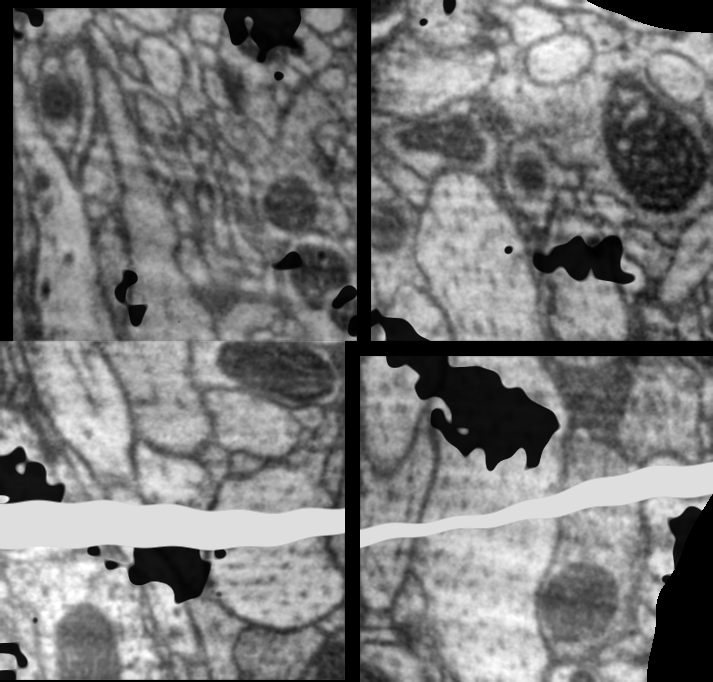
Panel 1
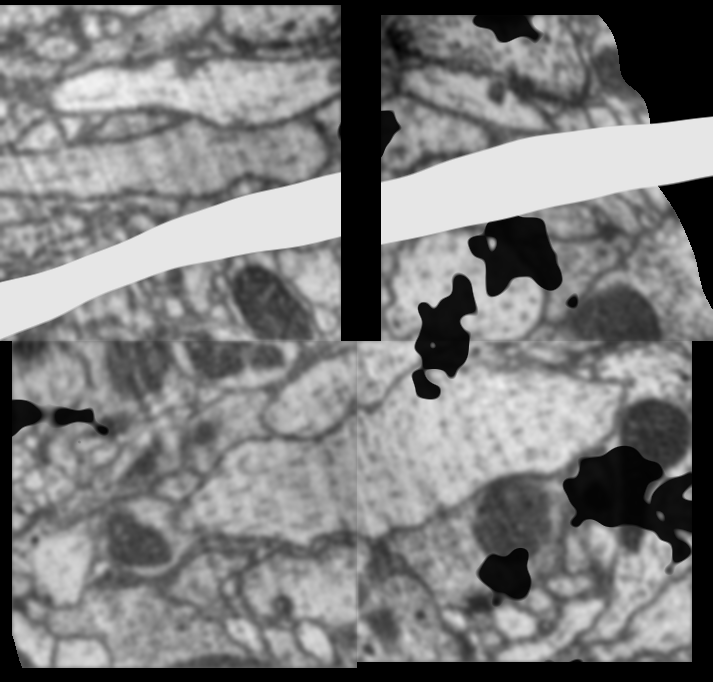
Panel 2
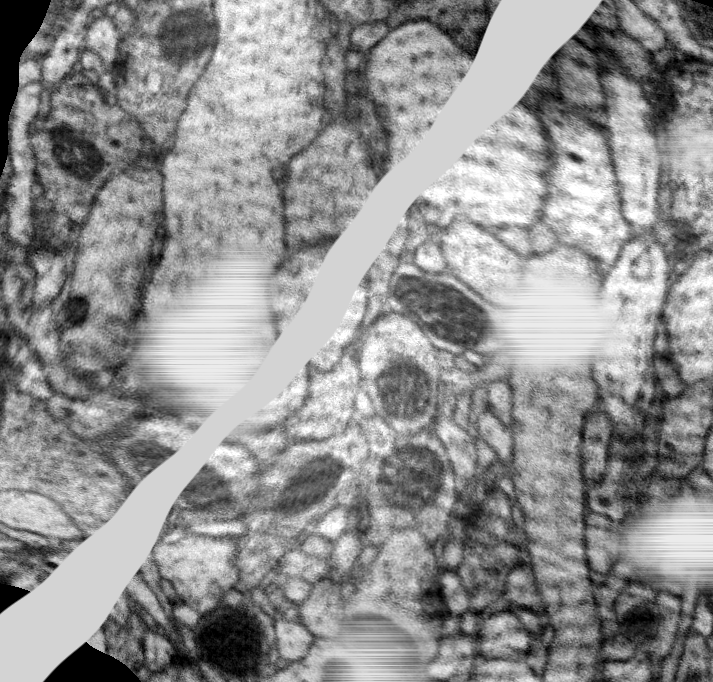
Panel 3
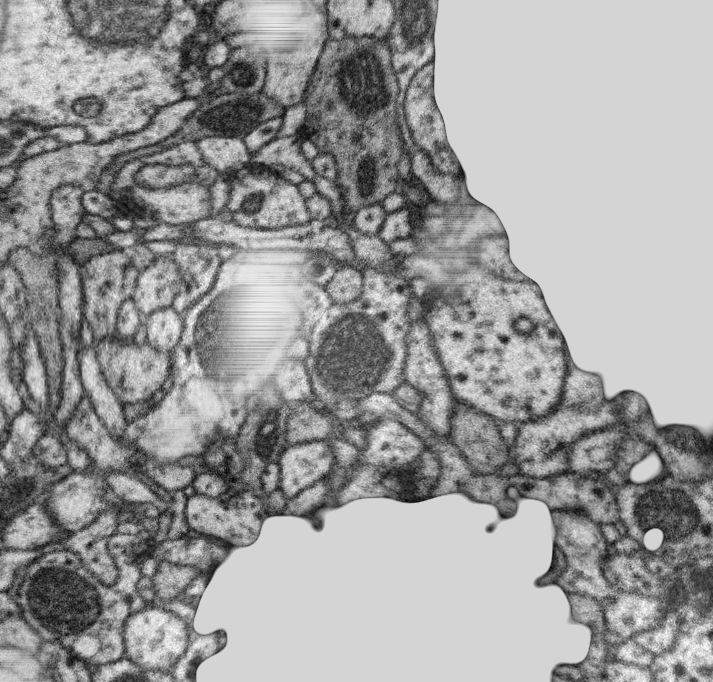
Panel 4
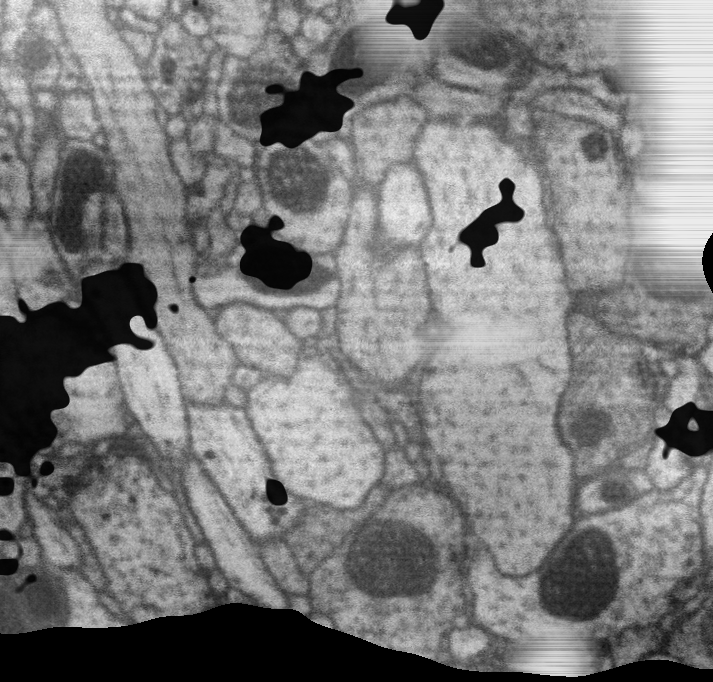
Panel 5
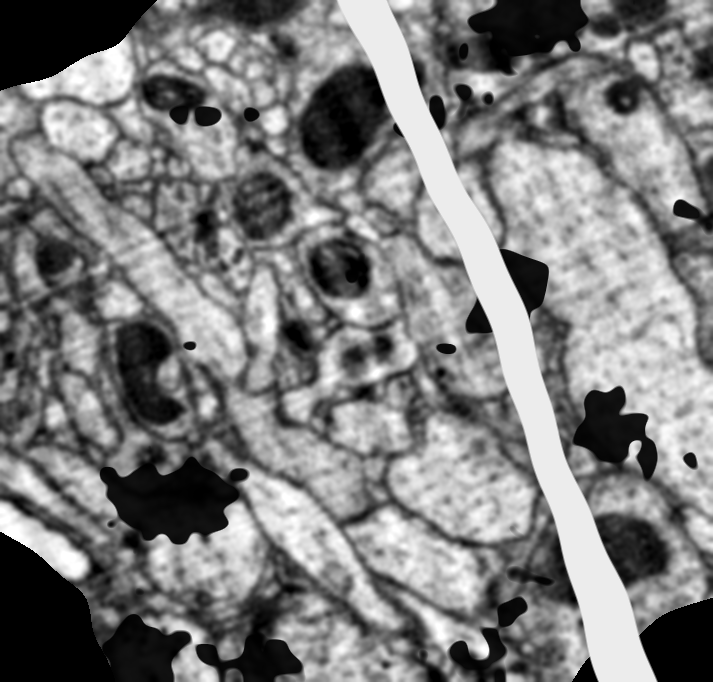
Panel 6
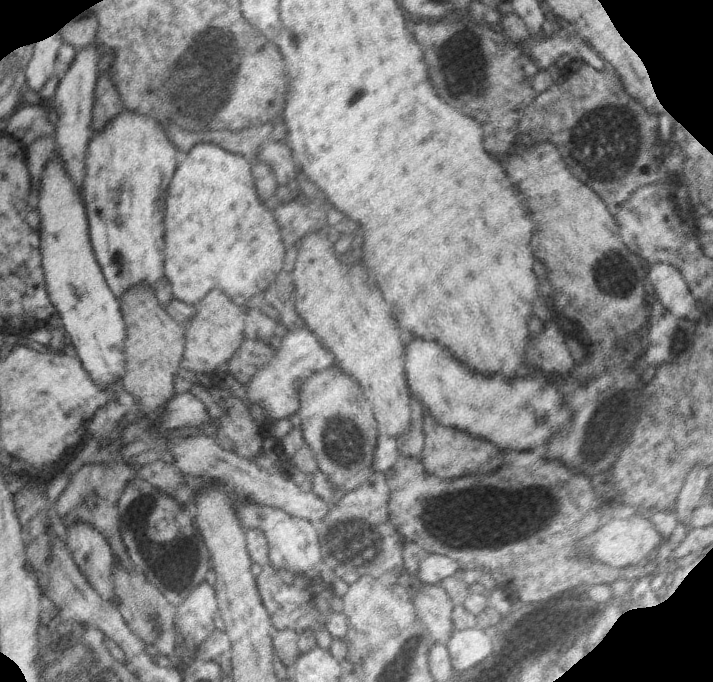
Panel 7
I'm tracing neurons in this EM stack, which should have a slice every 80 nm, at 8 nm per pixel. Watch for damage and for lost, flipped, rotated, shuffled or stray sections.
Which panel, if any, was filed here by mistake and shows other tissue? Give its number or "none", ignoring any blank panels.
4

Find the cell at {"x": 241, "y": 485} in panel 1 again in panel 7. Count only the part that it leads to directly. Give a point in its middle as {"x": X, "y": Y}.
{"x": 216, "y": 234}

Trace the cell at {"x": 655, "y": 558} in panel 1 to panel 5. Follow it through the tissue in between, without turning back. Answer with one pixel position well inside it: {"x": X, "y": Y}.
{"x": 685, "y": 394}

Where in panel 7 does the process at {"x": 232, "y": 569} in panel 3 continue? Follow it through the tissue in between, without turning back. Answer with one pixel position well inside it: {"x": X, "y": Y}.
{"x": 625, "y": 542}

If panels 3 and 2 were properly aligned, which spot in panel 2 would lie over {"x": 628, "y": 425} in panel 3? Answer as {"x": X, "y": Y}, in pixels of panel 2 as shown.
{"x": 175, "y": 87}

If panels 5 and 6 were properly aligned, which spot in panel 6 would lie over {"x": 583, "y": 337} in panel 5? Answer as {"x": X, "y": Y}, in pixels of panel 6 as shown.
{"x": 692, "y": 274}

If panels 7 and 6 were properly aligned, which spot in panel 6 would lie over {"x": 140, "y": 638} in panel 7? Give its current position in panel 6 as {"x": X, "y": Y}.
{"x": 62, "y": 344}

